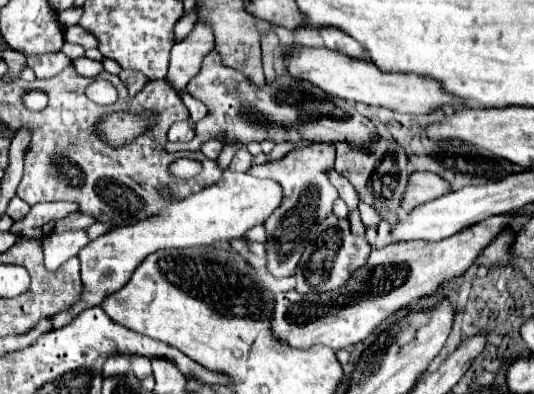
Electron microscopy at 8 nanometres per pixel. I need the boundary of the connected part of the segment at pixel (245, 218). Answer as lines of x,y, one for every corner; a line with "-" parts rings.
225,170
223,178
217,184
203,188
201,192
191,194
177,204
171,204
157,216
151,216
135,224
111,228
109,234
91,240
77,254
77,258
81,260
81,280
85,288
81,300
71,310
53,316
53,328
67,326
83,308
99,306
107,294
125,286
125,282
131,278
133,270
145,256
157,250
205,246
245,236
245,232
251,230
253,226
265,224
265,220
273,214
277,204
281,204
281,196
283,196
281,186
275,180
269,178
263,180
251,174

